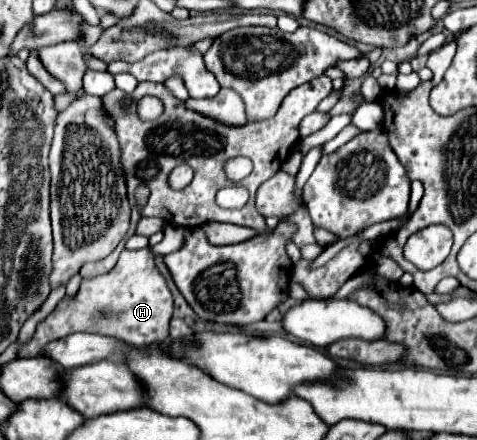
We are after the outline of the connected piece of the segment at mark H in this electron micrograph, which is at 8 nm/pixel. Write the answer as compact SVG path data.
M147 247L139 251L125 249L109 273L83 279L77 295L63 297L47 319L37 325L35 335L17 349L17 355L37 357L49 341L63 339L71 333L99 333L133 347L145 347L169 335L171 315L173 297L163 275L155 267L155 255Z

